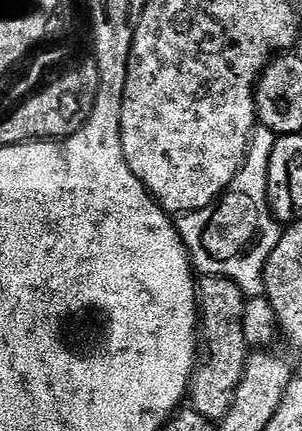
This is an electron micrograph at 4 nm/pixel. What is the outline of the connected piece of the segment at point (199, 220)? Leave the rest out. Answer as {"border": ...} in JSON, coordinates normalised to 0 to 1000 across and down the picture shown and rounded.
{"border":[[[858,320],[825,336],[808,387],[738,450],[699,478],[613,497],[589,515],[596,552],[623,578],[639,619],[666,638],[715,638],[781,654],[825,694],[874,689],[874,615],[934,541],[930,517],[887,476],[887,383],[901,341],[891,323]]]}

